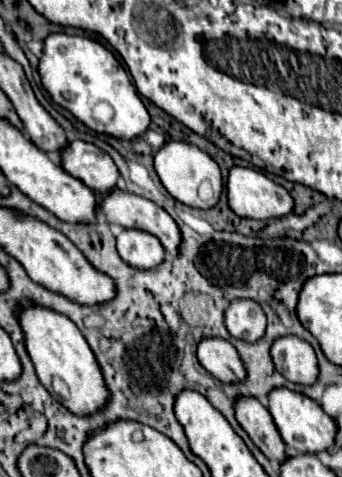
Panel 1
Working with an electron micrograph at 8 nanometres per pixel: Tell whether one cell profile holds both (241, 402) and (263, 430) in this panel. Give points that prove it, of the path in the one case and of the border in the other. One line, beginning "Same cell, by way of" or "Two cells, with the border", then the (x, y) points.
Same cell, by way of (262, 423)

